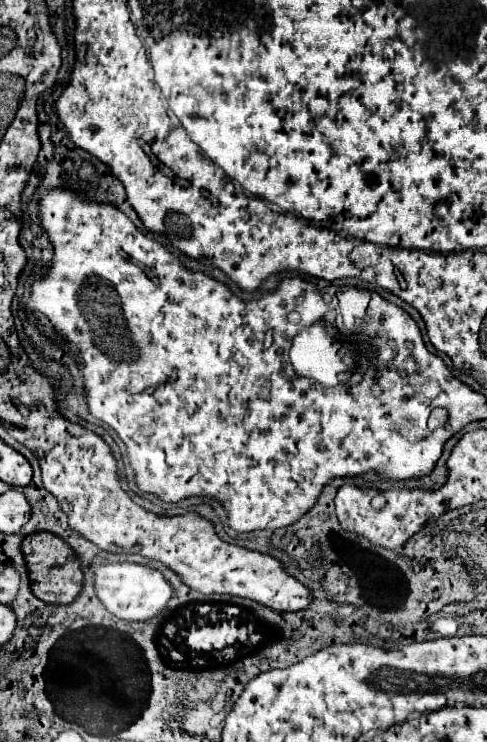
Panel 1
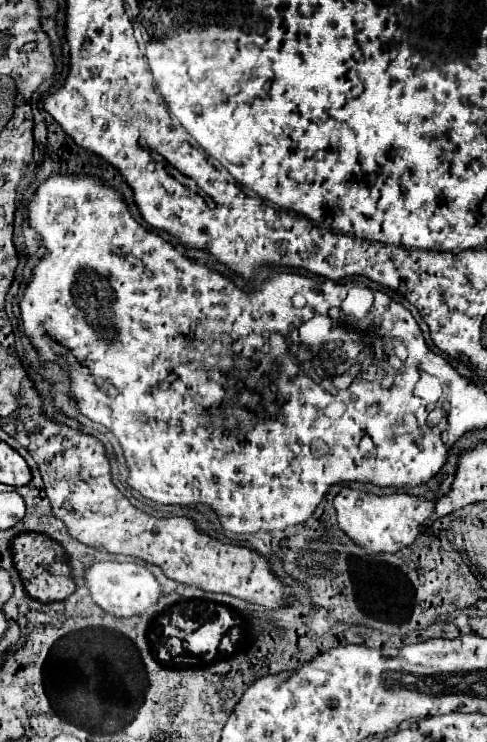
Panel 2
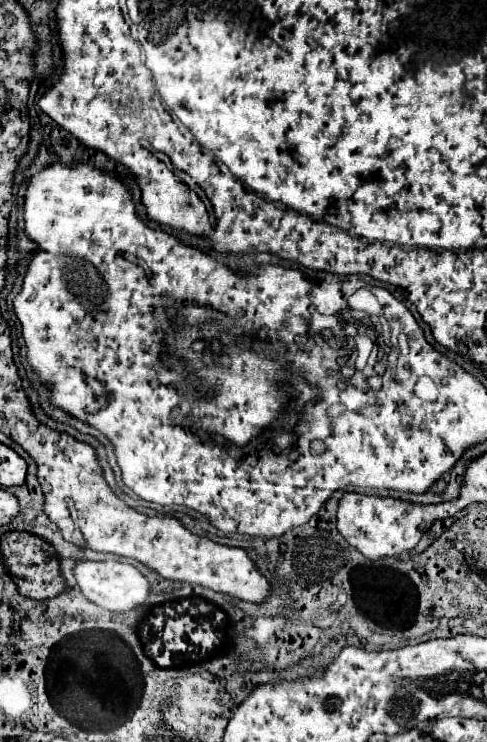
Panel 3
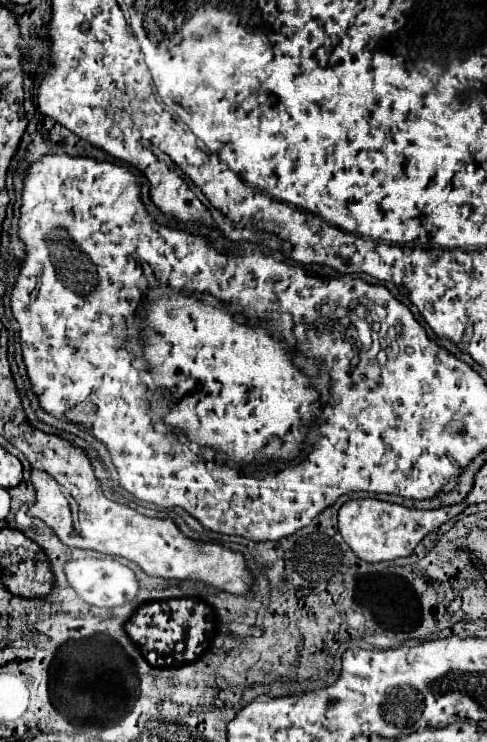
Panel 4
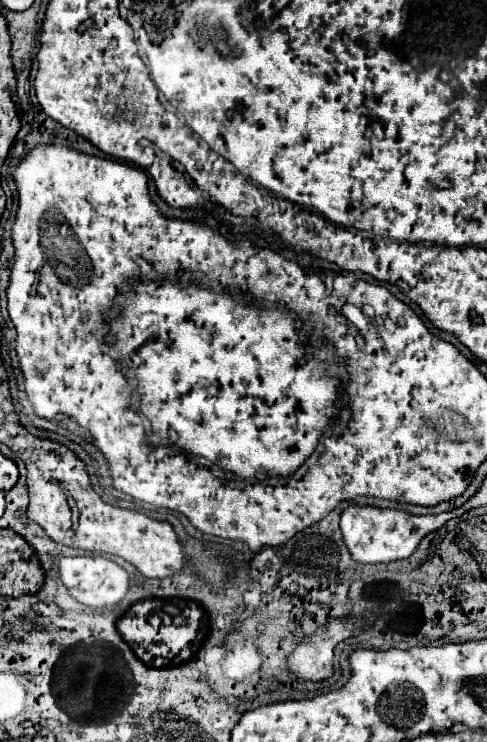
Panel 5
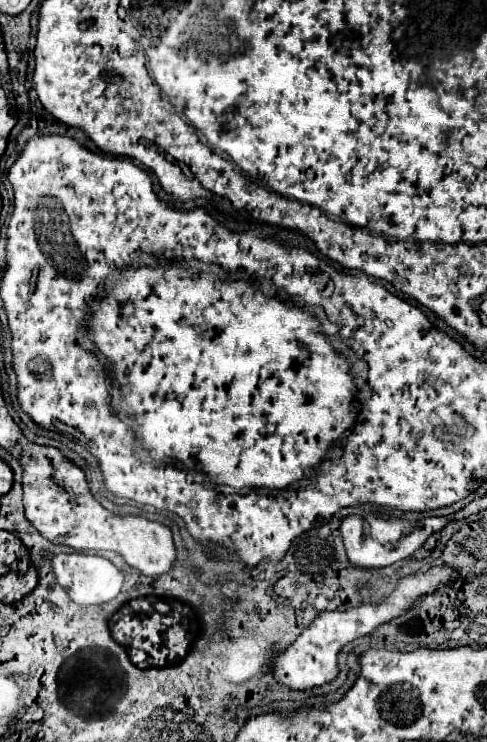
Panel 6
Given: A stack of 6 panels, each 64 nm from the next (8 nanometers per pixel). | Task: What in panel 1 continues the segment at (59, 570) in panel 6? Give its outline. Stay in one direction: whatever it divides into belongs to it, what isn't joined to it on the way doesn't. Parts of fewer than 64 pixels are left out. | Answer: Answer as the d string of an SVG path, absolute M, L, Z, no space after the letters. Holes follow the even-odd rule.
M106 564L96 570L96 594L102 604L122 620L148 622L166 610L166 604L174 596L172 584L162 576L160 570L144 564Z

